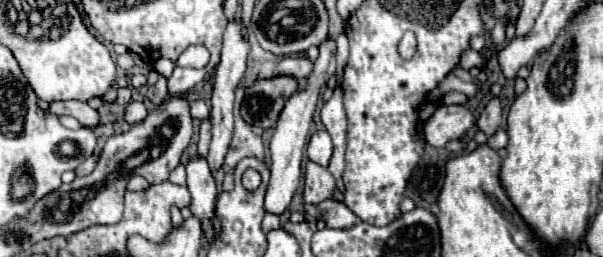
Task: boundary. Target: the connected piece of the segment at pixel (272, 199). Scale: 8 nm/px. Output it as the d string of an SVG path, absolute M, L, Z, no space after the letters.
M325 40L321 42L319 46L319 58L315 62L315 68L311 72L311 76L307 78L307 86L301 90L301 92L295 92L279 120L277 120L277 126L275 126L275 132L271 136L271 180L269 180L269 186L267 186L267 192L265 192L265 200L263 200L263 208L265 212L269 214L277 214L281 216L295 190L299 188L299 180L301 180L301 160L303 160L303 148L305 148L305 142L307 142L307 134L309 134L309 126L313 122L313 110L317 106L317 98L319 98L319 92L321 92L321 86L325 86L325 82L335 74L335 42L333 40Z

